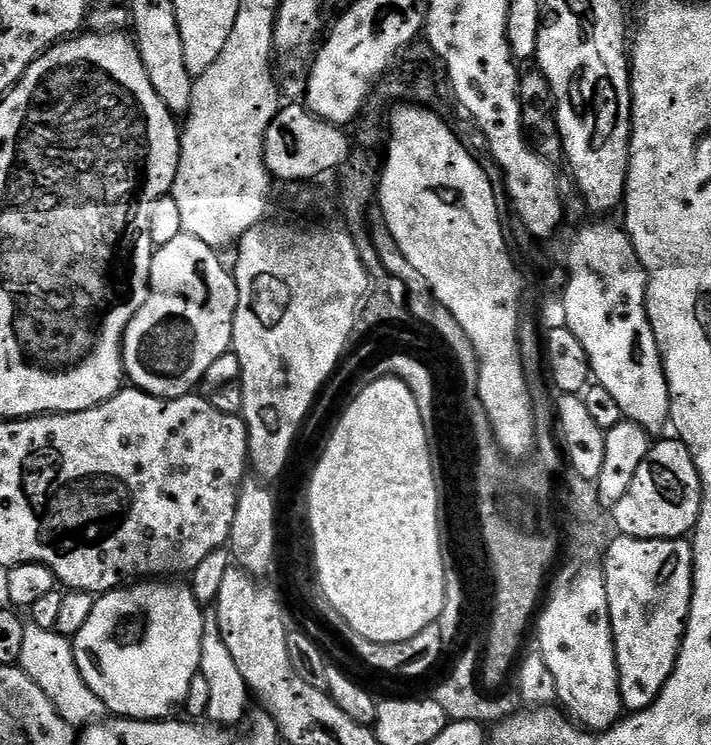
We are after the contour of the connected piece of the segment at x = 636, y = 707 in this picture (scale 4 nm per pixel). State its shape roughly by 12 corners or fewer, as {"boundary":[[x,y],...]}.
{"boundary":[[620,534],[602,567],[629,713],[660,697],[692,606],[692,541]]}

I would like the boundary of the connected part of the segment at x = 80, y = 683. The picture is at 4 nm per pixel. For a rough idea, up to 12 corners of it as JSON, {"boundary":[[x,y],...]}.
{"boundary":[[27,627],[19,667],[49,690],[62,718],[105,715],[71,639]]}

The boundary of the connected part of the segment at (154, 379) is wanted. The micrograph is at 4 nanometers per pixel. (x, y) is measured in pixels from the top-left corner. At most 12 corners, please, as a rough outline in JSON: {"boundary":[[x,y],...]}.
{"boundary":[[181,232],[124,335],[141,392],[186,396],[232,348],[236,277]]}

